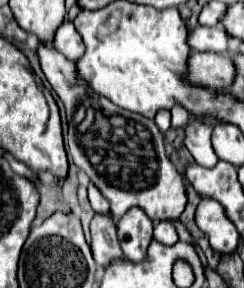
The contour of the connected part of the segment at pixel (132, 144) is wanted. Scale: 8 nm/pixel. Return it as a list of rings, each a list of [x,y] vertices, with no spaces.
[[[39,44],[39,60],[43,74],[55,94],[63,100],[67,112],[67,154],[109,200],[111,214],[121,218],[127,210],[139,206],[155,224],[179,218],[187,204],[185,184],[165,156],[163,134],[155,120],[123,110],[93,92],[91,86],[77,74],[75,62],[63,58],[63,54],[59,54],[53,46]]]

